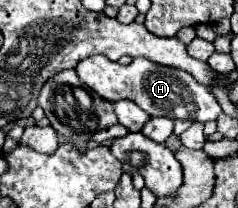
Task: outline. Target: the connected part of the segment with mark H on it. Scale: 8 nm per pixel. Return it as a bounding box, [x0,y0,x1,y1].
[76,55,222,135]

